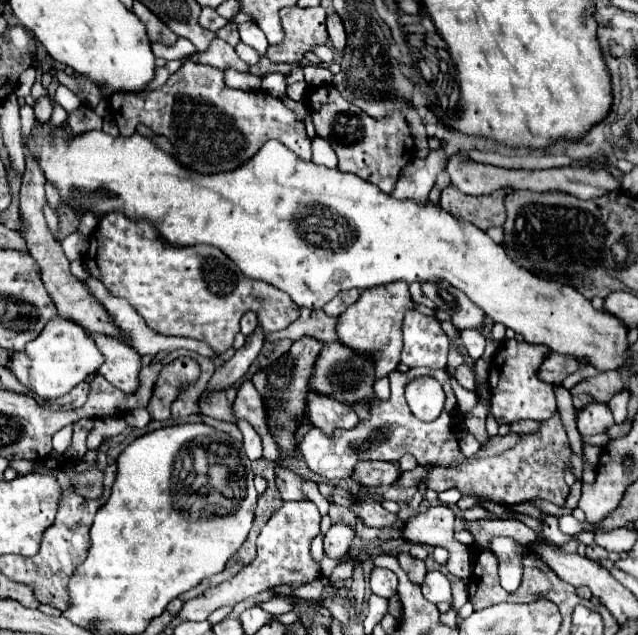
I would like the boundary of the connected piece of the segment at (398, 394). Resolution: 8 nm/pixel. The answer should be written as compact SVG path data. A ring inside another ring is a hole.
M416 367L410 369L408 373L390 373L390 389L392 397L388 401L374 401L370 409L370 419L362 421L354 429L338 429L334 437L326 437L320 429L312 427L304 439L298 443L298 451L308 465L310 471L318 473L320 477L332 481L332 479L348 479L354 473L354 467L358 461L370 461L370 459L382 459L382 461L398 461L402 455L410 453L416 457L420 465L428 463L438 463L438 465L452 465L460 457L460 447L456 439L456 429L458 423L454 423L454 411L456 411L456 395L448 383L448 373L444 369L430 371L426 367ZM418 377L432 377L436 379L444 393L446 393L446 403L444 411L440 413L438 419L434 421L420 421L414 417L410 411L404 389L410 381Z

